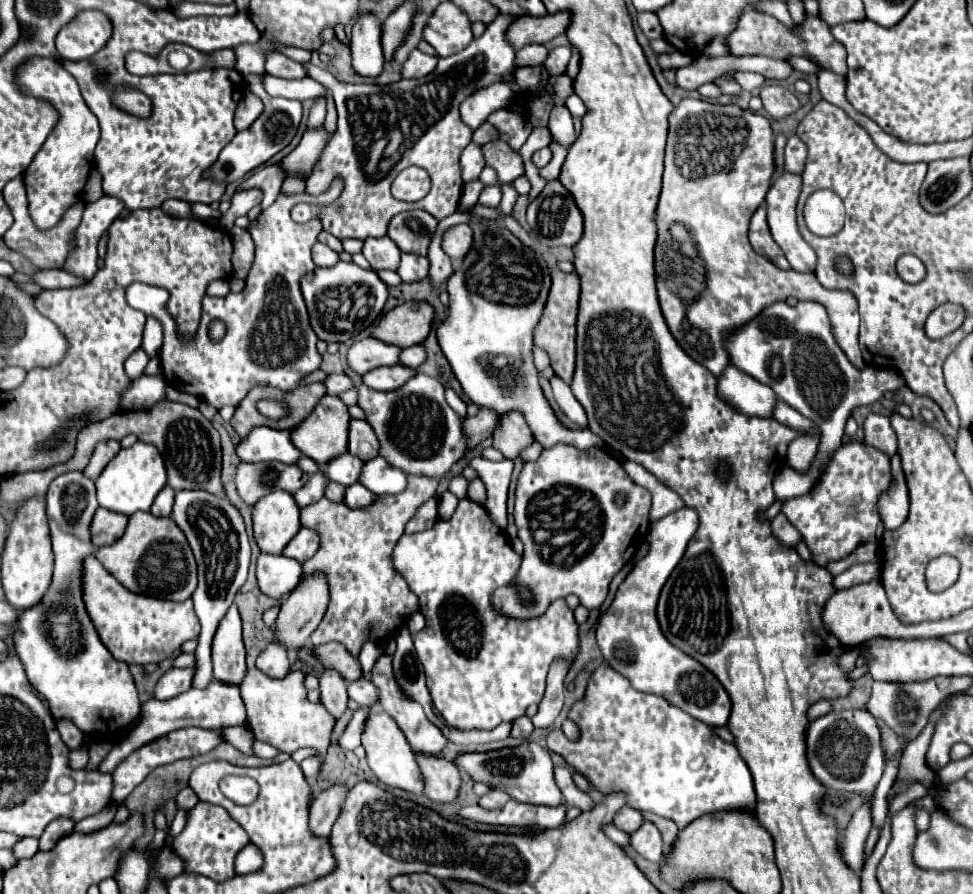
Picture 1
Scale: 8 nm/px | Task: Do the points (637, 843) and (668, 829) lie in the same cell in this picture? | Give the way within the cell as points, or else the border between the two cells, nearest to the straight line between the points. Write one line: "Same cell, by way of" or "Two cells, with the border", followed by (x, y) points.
Two cells, with the border (644, 821), (651, 822), (653, 823), (653, 825), (655, 825), (655, 827), (657, 827), (659, 833), (661, 833), (665, 851)

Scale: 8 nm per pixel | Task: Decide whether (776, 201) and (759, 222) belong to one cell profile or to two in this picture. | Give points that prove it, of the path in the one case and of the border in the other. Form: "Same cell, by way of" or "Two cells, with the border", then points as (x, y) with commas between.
Two cells, with the border (764, 205), (766, 206), (770, 233), (775, 243), (783, 250), (787, 261), (791, 264), (791, 268)

